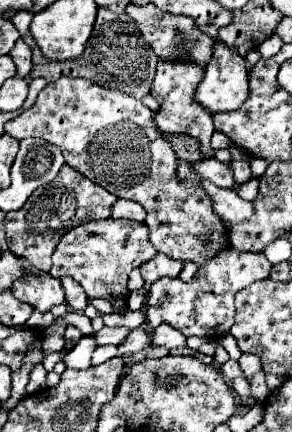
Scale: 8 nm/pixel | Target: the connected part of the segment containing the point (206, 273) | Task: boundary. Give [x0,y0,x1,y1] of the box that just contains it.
[147,254,271,338]

